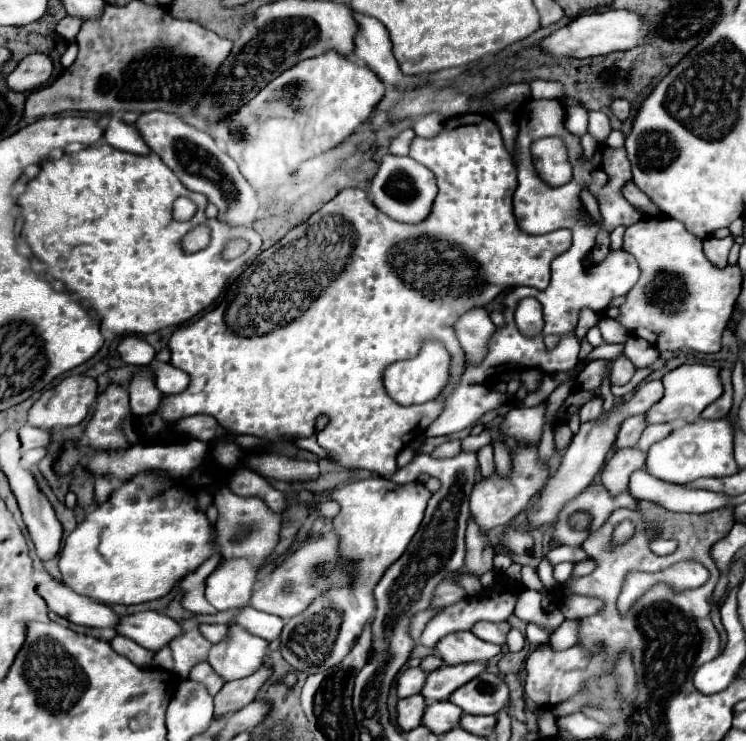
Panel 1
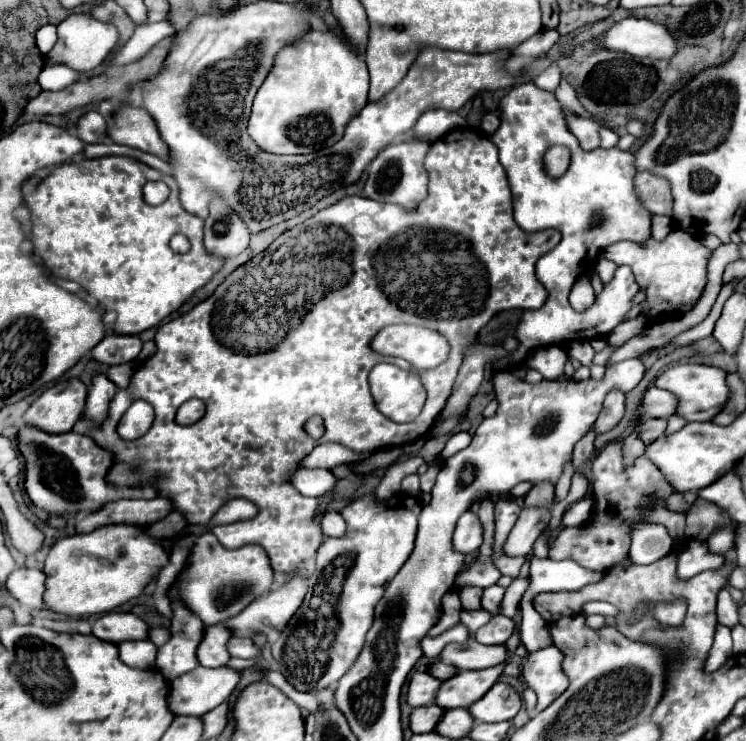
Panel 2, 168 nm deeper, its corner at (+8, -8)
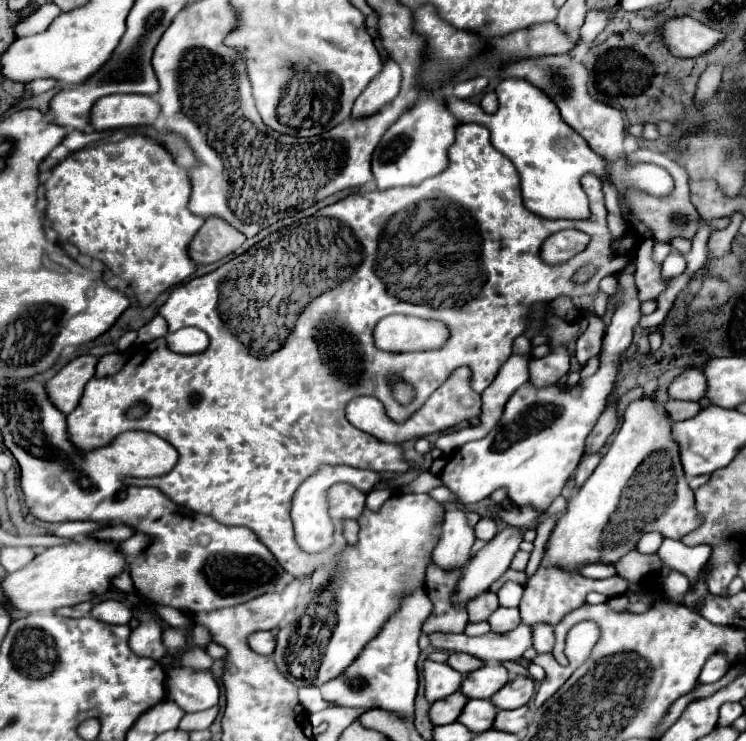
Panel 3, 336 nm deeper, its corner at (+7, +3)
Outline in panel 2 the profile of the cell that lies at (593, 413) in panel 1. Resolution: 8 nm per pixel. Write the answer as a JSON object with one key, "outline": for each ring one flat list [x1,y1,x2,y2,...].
{"outline":[[587,431,587,435,583,435,575,449,573,449,573,467,581,467,581,465,587,465,593,461,593,453,595,453,595,447,593,447,593,441,595,441,595,431]]}

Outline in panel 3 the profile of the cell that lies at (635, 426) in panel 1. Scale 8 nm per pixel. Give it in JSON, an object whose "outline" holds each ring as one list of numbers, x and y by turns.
{"outline":[[668,400,666,404,664,404,664,410,668,412,668,416,672,418,672,420,688,420,688,418,692,418,692,416,696,416,700,410,702,410,702,406,700,406,700,402,690,402,690,400]]}

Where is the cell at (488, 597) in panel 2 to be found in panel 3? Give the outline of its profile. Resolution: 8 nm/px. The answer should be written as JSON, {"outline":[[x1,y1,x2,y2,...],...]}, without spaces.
{"outline":[[508,582,500,588,498,592,498,600,500,600,500,606,518,606,520,600,524,596,524,586,520,584,514,584,514,582]]}

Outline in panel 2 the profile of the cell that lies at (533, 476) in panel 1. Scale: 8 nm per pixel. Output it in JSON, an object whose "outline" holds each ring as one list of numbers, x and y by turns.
{"outline":[[465,511,459,517,459,523,455,527,455,535,453,535,453,545,457,551,461,553,473,553,479,549,479,545,483,543,483,527,479,517,473,511]]}

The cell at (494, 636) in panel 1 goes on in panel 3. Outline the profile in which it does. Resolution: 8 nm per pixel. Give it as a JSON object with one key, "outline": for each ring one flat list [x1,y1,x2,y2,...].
{"outline":[[500,606,500,608,488,618,488,622,490,622,492,632,496,632,496,634,506,634,506,632,514,630,522,620,520,620,518,608,502,608,502,606]]}

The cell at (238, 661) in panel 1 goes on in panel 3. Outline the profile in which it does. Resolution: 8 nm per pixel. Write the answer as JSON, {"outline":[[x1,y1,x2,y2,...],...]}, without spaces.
{"outline":[[170,670,166,674,166,696,186,714,200,712,218,704,220,686,208,670]]}

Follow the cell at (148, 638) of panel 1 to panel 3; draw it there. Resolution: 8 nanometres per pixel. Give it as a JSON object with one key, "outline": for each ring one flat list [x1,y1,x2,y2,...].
{"outline":[[104,600,92,608,90,616,108,624,128,624,132,620,132,610,122,602]]}

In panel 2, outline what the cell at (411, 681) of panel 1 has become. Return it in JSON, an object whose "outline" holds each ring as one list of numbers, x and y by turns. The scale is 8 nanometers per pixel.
{"outline":[[413,673,407,683,407,703,411,707,429,705,433,701,433,695,439,687,439,679,427,675,427,673]]}

